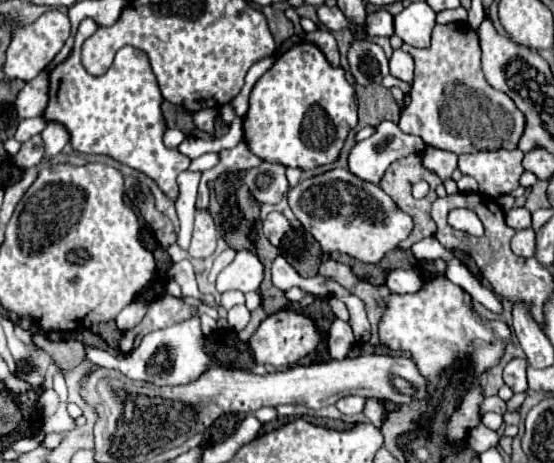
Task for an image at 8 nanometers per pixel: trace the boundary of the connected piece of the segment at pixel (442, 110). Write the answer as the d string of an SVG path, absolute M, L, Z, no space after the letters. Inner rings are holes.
M468 22L434 26L430 46L402 46L414 58L414 82L406 108L400 114L400 130L420 136L428 146L454 154L480 150L514 150L524 132L524 114L510 96L492 88L480 66L478 36Z

